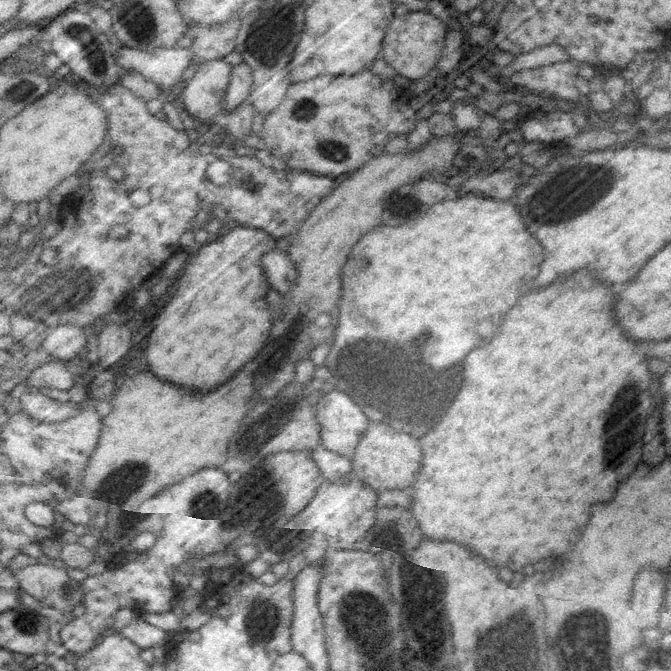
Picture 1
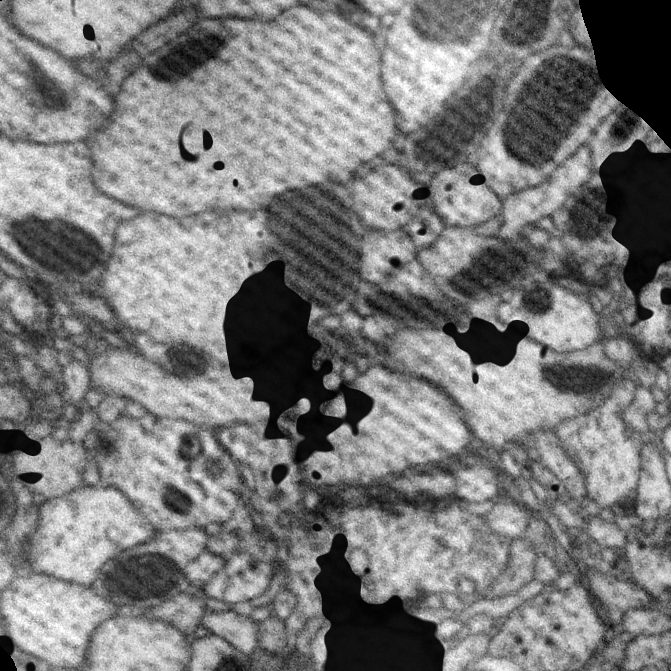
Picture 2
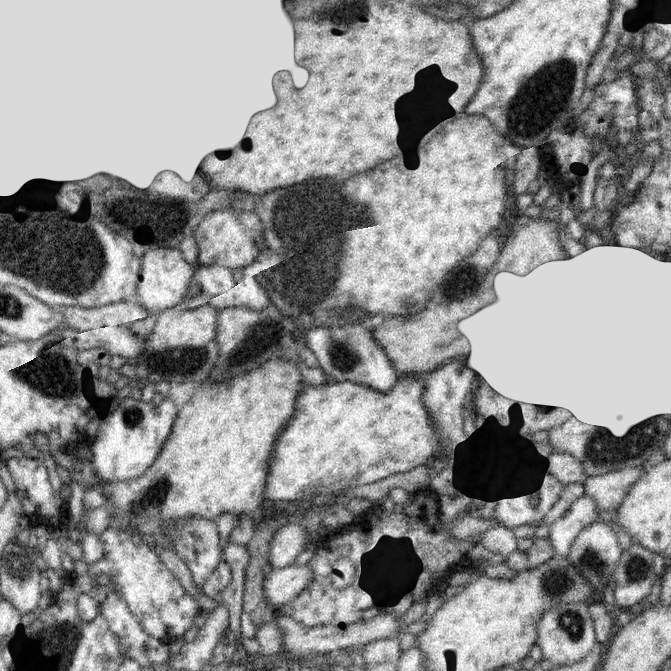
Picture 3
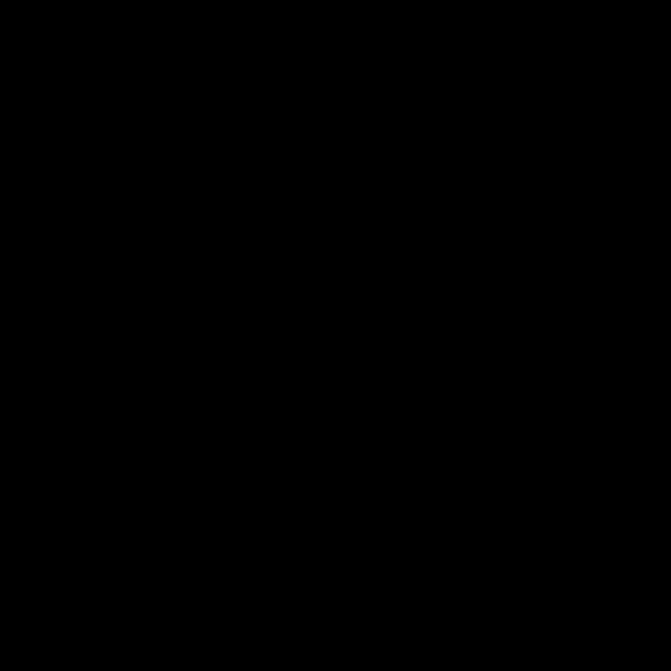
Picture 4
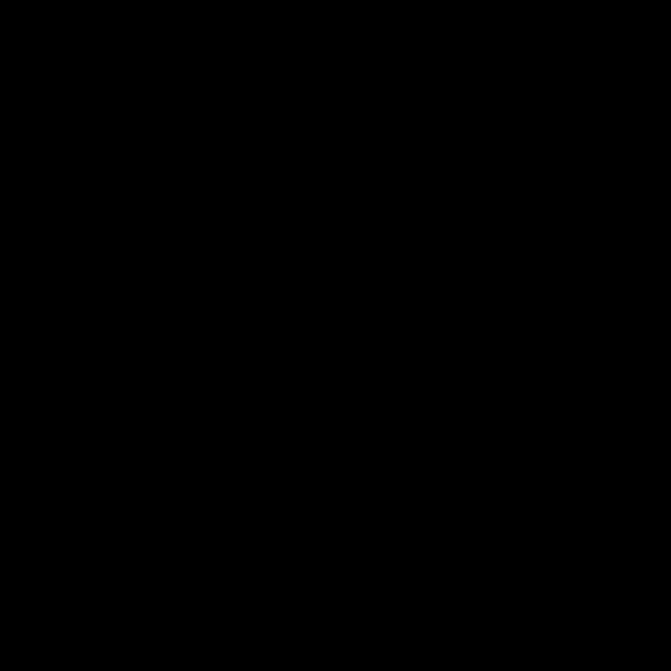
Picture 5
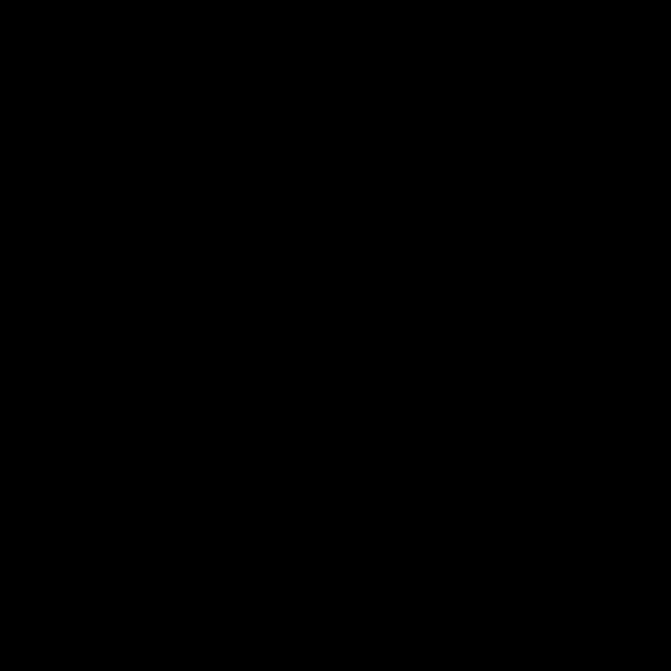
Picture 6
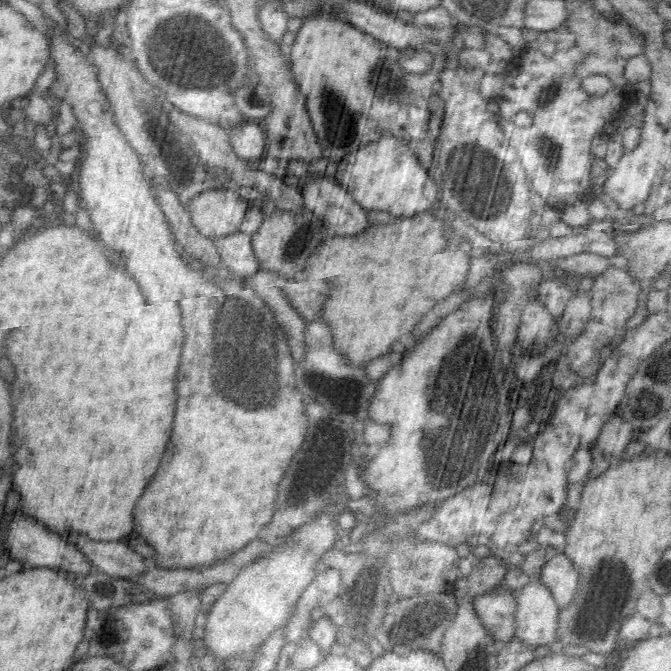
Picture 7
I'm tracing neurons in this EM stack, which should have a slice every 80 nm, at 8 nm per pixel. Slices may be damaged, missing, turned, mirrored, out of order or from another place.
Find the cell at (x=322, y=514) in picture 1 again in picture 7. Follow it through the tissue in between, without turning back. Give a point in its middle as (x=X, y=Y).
(x=248, y=142)

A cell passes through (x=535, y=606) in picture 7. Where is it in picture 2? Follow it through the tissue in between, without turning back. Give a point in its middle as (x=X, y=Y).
(x=242, y=633)

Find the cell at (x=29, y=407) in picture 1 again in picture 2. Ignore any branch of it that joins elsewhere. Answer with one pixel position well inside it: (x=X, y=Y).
(x=566, y=471)

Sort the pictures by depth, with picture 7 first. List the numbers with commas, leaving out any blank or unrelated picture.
7, 3, 2, 1

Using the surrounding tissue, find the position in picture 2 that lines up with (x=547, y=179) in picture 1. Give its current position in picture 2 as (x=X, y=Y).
(x=69, y=275)

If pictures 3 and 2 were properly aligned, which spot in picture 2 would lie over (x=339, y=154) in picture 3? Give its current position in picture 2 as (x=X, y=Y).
(x=251, y=181)

